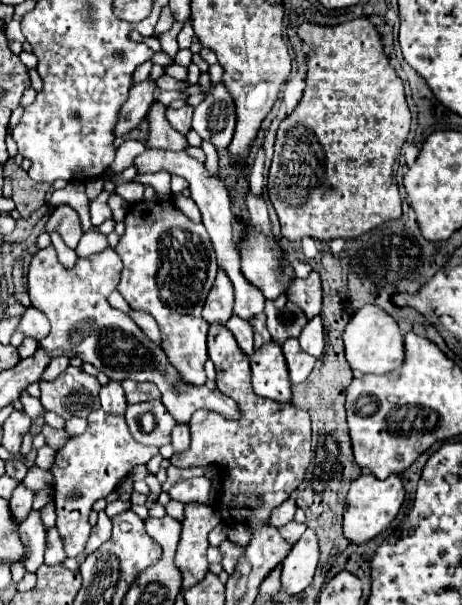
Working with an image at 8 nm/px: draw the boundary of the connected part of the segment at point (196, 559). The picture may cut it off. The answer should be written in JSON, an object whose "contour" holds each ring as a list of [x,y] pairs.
{"contour":[[[187,503],[185,505],[185,519],[181,521],[181,541],[175,555],[175,565],[183,573],[183,589],[195,585],[207,573],[207,535],[209,531],[219,525],[223,519],[211,505],[203,503]]]}

